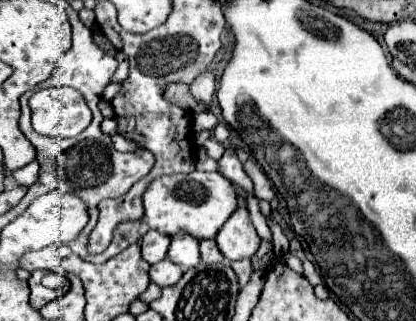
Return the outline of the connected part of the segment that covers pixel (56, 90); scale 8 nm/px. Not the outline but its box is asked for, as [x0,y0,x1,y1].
[29,87,91,138]

